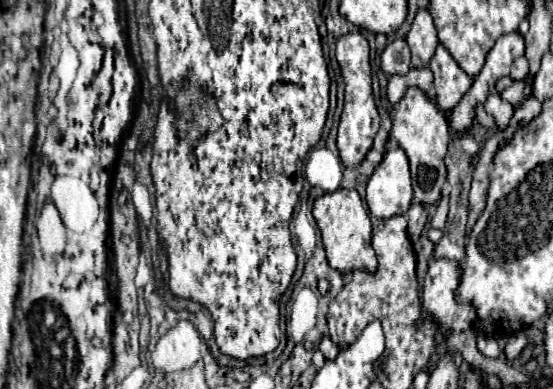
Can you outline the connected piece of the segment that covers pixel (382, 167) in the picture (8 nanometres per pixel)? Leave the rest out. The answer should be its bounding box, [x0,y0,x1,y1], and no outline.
[366,149,412,219]

